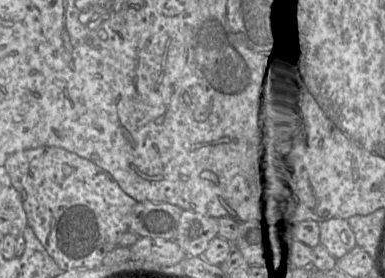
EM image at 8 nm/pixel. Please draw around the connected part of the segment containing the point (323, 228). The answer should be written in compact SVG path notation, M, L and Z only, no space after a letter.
M340 218L320 223L320 244L336 259L342 258L357 246L348 221Z

